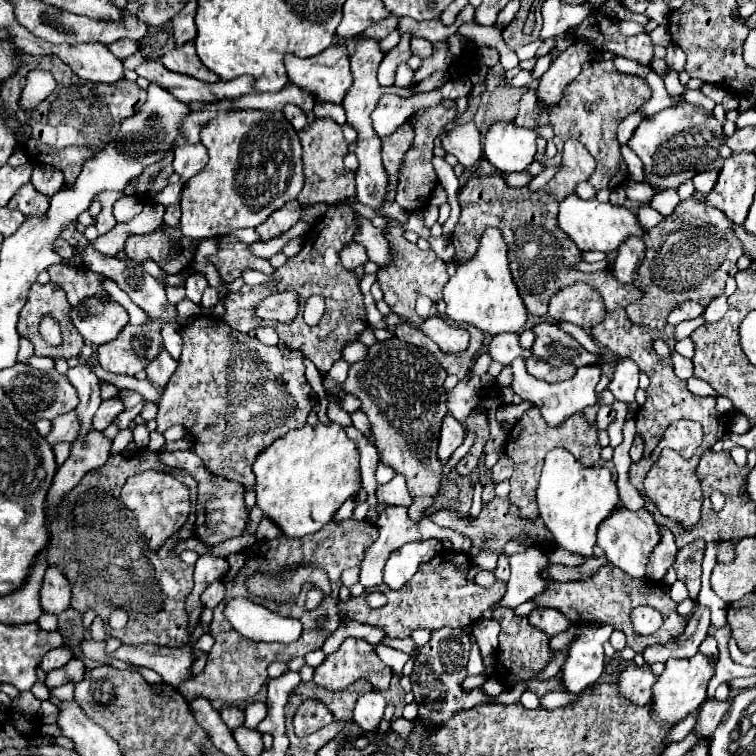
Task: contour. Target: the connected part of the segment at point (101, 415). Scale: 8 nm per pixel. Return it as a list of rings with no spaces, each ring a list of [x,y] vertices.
[[[112,398],[100,404],[96,416],[94,416],[94,430],[104,430],[108,424],[114,422],[114,418],[124,410],[124,404],[120,398]]]

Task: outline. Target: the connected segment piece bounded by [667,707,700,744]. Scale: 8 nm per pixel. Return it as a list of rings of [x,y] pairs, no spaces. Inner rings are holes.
[[[700,707],[690,713],[682,722],[679,722],[676,726],[673,727],[672,731],[670,731],[668,735],[668,743],[671,744],[681,741],[692,731],[693,727],[696,724],[699,710]]]

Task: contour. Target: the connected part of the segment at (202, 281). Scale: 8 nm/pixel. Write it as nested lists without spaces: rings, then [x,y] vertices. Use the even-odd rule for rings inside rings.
[[[190,274],[186,278],[186,296],[188,296],[188,300],[192,300],[194,304],[200,304],[202,292],[206,290],[206,286],[208,286],[208,282],[202,274]]]

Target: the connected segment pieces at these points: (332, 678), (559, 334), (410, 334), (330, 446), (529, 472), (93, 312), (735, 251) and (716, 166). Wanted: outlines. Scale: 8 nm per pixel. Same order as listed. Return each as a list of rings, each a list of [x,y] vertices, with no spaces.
[[[346,638],[342,646],[334,654],[328,654],[326,660],[314,672],[314,682],[328,690],[344,690],[358,678],[366,678],[380,692],[390,686],[390,668],[378,658],[374,646],[370,646],[366,640],[360,638]]]
[[[538,324],[532,328],[536,334],[536,342],[532,346],[532,354],[542,360],[548,360],[552,366],[584,366],[584,364],[602,364],[602,356],[588,352],[582,348],[570,334],[562,332],[556,324]]]
[[[386,218],[388,220],[388,228],[386,228],[386,240],[390,242],[390,248],[392,248],[392,264],[384,266],[378,270],[378,284],[384,292],[384,300],[386,304],[392,308],[392,312],[400,314],[400,316],[406,316],[412,324],[400,324],[396,326],[396,336],[404,342],[420,342],[420,340],[414,340],[414,338],[424,338],[424,334],[418,330],[418,326],[422,324],[422,318],[416,314],[414,306],[416,306],[416,298],[420,294],[428,296],[432,302],[438,302],[442,300],[442,288],[446,286],[448,282],[448,272],[446,272],[446,266],[444,262],[432,252],[422,252],[416,244],[410,244],[402,234],[404,230],[398,226],[398,222],[394,218]]]
[[[318,422],[316,426],[304,424],[302,428],[278,438],[272,446],[258,454],[252,466],[256,474],[256,504],[260,506],[264,516],[272,518],[280,526],[284,536],[300,538],[306,534],[316,534],[320,528],[324,528],[324,524],[328,524],[328,520],[332,520],[334,512],[362,488],[358,458],[358,446],[352,438],[348,438],[344,426],[336,422]]]
[[[530,408],[522,414],[522,418],[510,430],[508,442],[506,442],[506,454],[514,460],[514,474],[510,478],[510,484],[512,484],[510,502],[518,508],[520,518],[526,518],[526,520],[538,518],[536,484],[540,478],[546,452],[550,452],[552,448],[566,448],[584,466],[596,466],[600,462],[600,450],[602,450],[598,444],[598,432],[600,432],[598,426],[590,424],[584,414],[574,414],[560,428],[550,428],[536,408]]]
[[[94,296],[84,300],[84,304],[72,306],[70,320],[84,340],[100,346],[120,334],[120,330],[128,324],[128,312],[108,296],[104,296],[104,300]]]
[[[698,198],[680,202],[668,218],[644,232],[644,242],[646,258],[634,280],[634,286],[642,290],[642,298],[628,304],[626,314],[634,324],[648,330],[662,330],[670,310],[684,300],[696,300],[706,308],[710,300],[724,294],[728,272],[744,254],[742,242],[732,232],[732,222],[724,212]]]
[[[676,104],[654,114],[652,118],[646,118],[636,128],[628,146],[644,162],[646,182],[664,190],[678,188],[698,172],[720,170],[724,160],[732,154],[732,150],[726,146],[726,136],[720,134],[720,122],[714,118],[714,114],[692,104]]]

